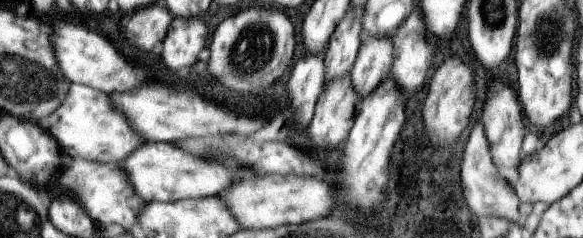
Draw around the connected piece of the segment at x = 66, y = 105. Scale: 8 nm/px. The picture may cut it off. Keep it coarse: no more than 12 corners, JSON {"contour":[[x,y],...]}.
{"contour":[[69,84],[42,126],[61,155],[119,164],[145,143],[105,92]]}

